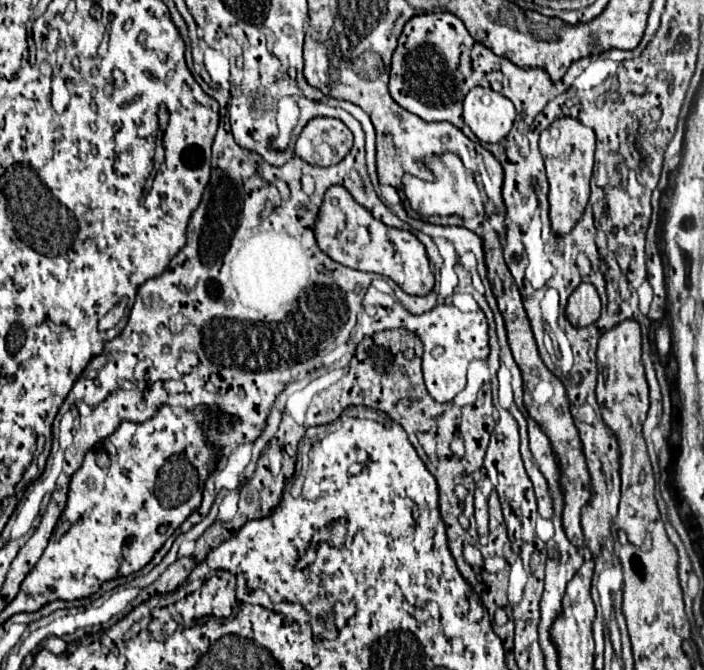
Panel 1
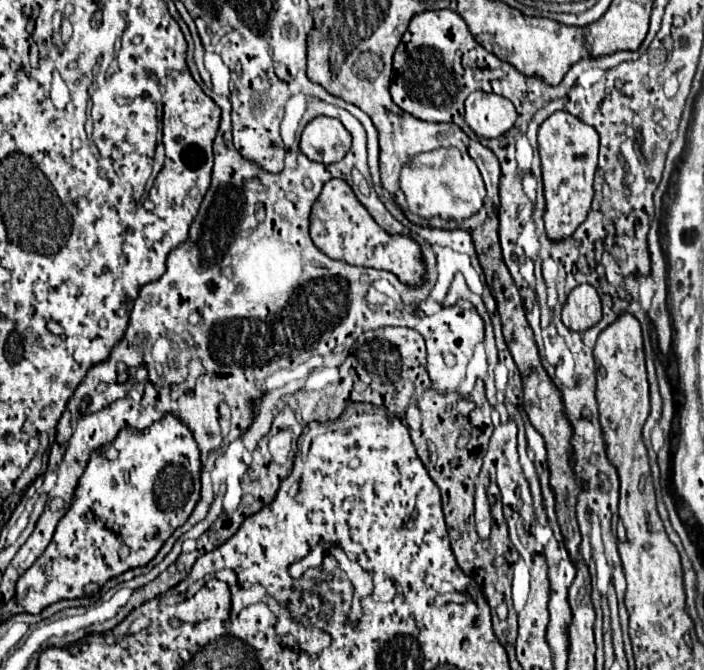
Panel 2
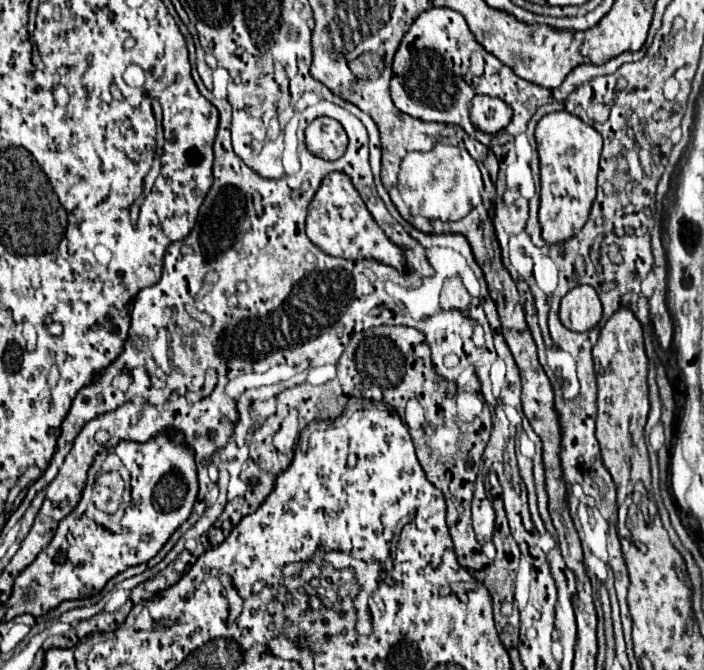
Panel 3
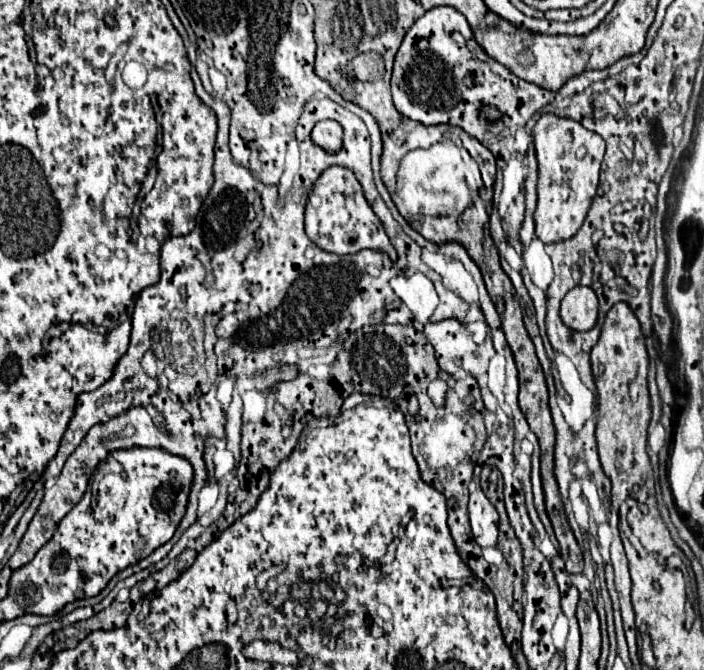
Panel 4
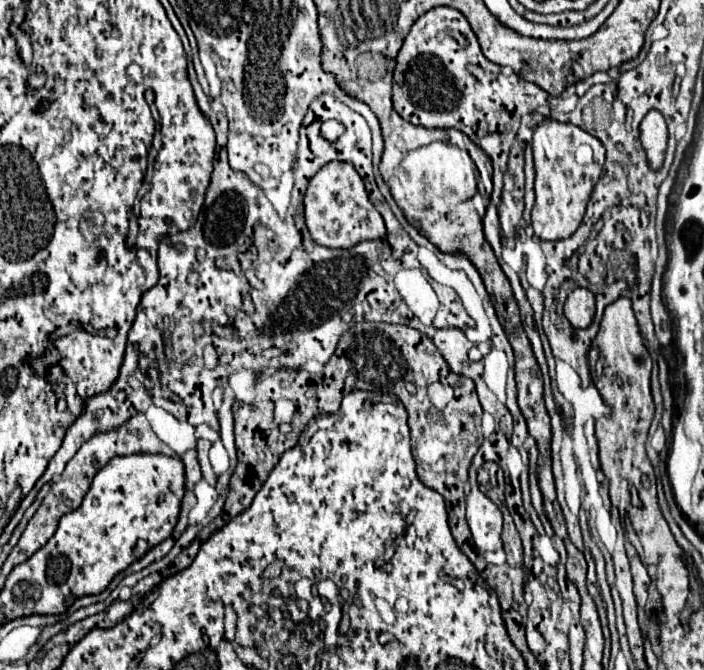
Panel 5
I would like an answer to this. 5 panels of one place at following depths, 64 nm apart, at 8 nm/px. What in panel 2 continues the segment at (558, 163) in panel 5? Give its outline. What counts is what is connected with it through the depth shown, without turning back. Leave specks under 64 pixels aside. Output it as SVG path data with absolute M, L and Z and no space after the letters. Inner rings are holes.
M556 112L556 120L546 120L546 122L556 122L556 132L548 130L544 138L540 138L540 154L552 154L556 150L556 156L540 156L542 158L542 178L544 178L544 198L546 198L544 226L546 226L546 236L550 240L562 240L562 238L572 236L590 212L592 198L594 198L592 184L594 184L594 174L598 170L600 136L596 136L596 130L592 126L584 124L580 118L568 112Z

